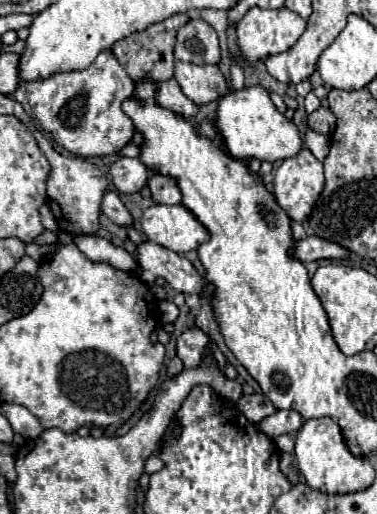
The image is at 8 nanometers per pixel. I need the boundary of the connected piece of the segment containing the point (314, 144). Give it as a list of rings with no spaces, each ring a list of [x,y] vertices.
[[[305,123],[305,145],[307,145],[307,149],[309,149],[319,161],[323,161],[323,159],[327,157],[327,153],[329,153],[329,139],[327,139],[325,135],[315,133],[307,123]]]

